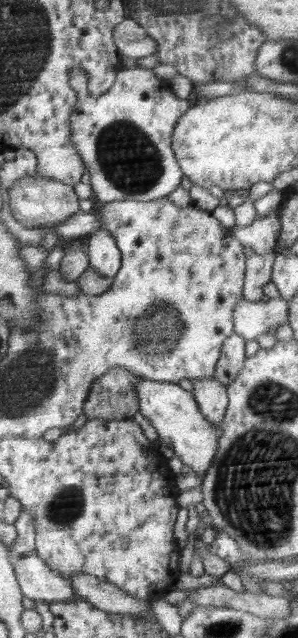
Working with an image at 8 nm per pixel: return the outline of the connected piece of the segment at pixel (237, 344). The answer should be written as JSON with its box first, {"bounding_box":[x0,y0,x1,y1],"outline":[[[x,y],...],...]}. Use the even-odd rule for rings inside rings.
{"bounding_box":[212,333,245,387],"outline":[[[234,333],[226,337],[224,341],[220,359],[216,363],[216,371],[212,376],[225,387],[227,387],[240,369],[242,369],[245,358],[245,342],[242,337]]]}

